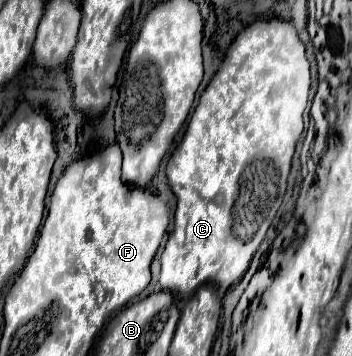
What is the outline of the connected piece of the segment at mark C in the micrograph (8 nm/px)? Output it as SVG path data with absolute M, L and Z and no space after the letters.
M262 20L254 22L236 36L218 72L206 86L206 92L202 92L200 102L184 132L184 138L166 166L168 184L178 198L178 208L174 218L174 232L170 234L166 248L162 252L160 284L164 290L174 290L174 294L188 298L200 284L208 282L210 278L218 276L218 282L226 280L226 288L230 288L236 280L244 276L258 246L256 242L244 244L232 236L232 206L240 190L240 174L260 152L276 152L276 168L280 170L280 190L286 188L294 148L304 130L302 114L308 102L308 92L310 64L304 52L304 44L300 42L292 22Z

